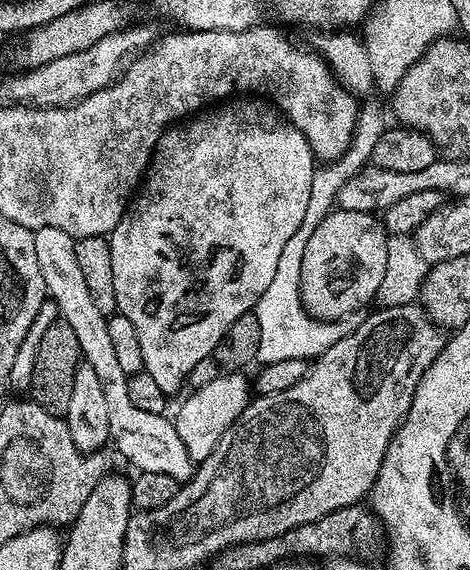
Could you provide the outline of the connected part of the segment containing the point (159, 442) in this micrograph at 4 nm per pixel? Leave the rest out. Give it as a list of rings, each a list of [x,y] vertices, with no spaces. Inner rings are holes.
[[[41,228],[34,231],[34,235],[33,249],[37,252],[37,265],[41,268],[41,280],[45,280],[48,299],[55,302],[59,318],[73,328],[85,365],[93,368],[93,372],[97,372],[97,380],[101,380],[101,389],[105,392],[109,407],[109,432],[113,446],[115,442],[120,456],[132,462],[136,471],[165,472],[165,476],[173,476],[173,480],[180,484],[188,482],[197,466],[187,455],[185,444],[181,444],[174,421],[161,414],[141,412],[141,408],[133,408],[133,400],[129,400],[129,376],[121,372],[121,364],[117,361],[113,339],[109,337],[108,315],[101,313],[93,304],[88,285],[85,284],[84,273],[77,262],[77,240],[69,236],[69,232],[61,232],[61,228]]]

